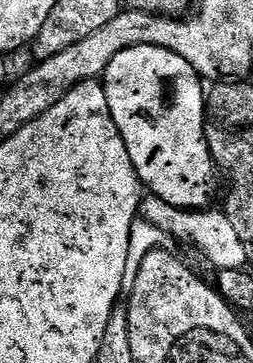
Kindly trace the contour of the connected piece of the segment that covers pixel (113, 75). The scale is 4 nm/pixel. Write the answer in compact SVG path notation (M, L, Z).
M141 45L120 51L108 63L104 88L108 111L112 111L143 186L172 207L205 210L214 197L216 166L206 142L208 110L203 78L180 55L164 47Z

